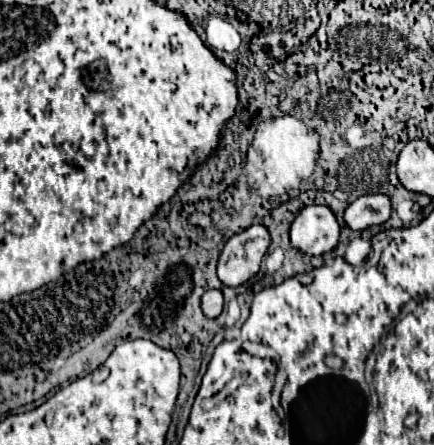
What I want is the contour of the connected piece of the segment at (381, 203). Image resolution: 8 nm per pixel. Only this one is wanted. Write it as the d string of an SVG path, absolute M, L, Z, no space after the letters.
M368 194L356 198L346 210L344 220L352 230L366 230L384 224L392 214L390 198L384 194Z

